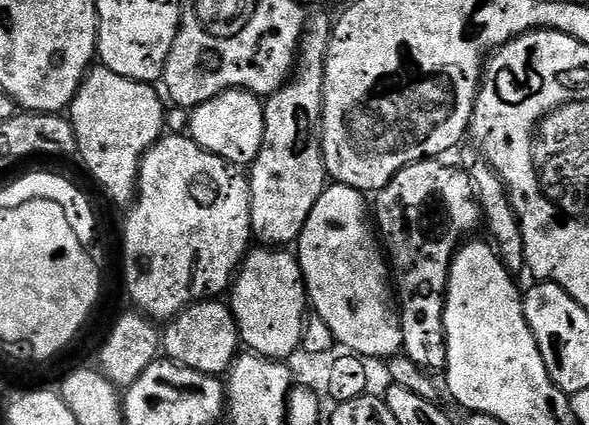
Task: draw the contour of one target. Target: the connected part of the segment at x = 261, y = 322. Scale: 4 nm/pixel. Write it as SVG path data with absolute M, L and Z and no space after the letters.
M262 246L257 250L261 251L253 249L246 254L231 284L227 303L237 322L240 342L244 346L246 343L252 354L289 361L293 354L298 354L307 314L307 288L301 260L289 249Z

